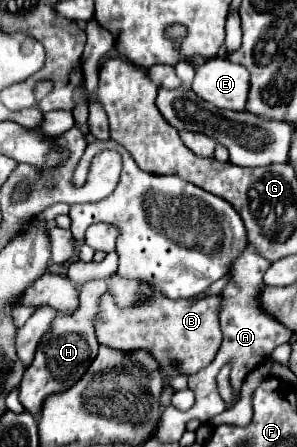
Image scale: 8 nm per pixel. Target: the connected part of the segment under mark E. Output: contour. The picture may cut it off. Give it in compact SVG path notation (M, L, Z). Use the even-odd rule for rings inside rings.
M210 58L204 64L194 66L194 92L218 106L228 110L244 110L248 90L248 70L228 58Z

